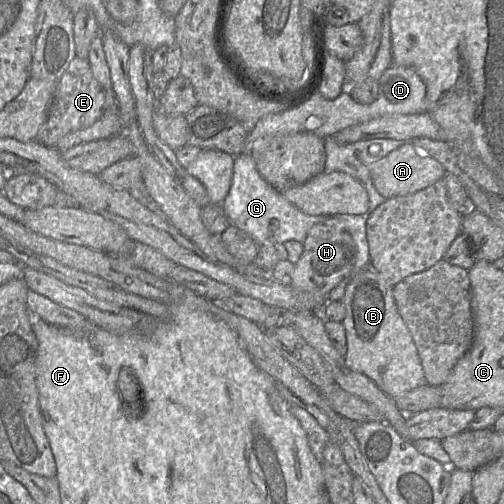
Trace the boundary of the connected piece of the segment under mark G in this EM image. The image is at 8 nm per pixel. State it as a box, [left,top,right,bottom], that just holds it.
[221,153,328,246]

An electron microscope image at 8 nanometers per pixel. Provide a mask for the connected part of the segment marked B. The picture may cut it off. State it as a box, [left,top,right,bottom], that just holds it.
[342,266,425,398]

